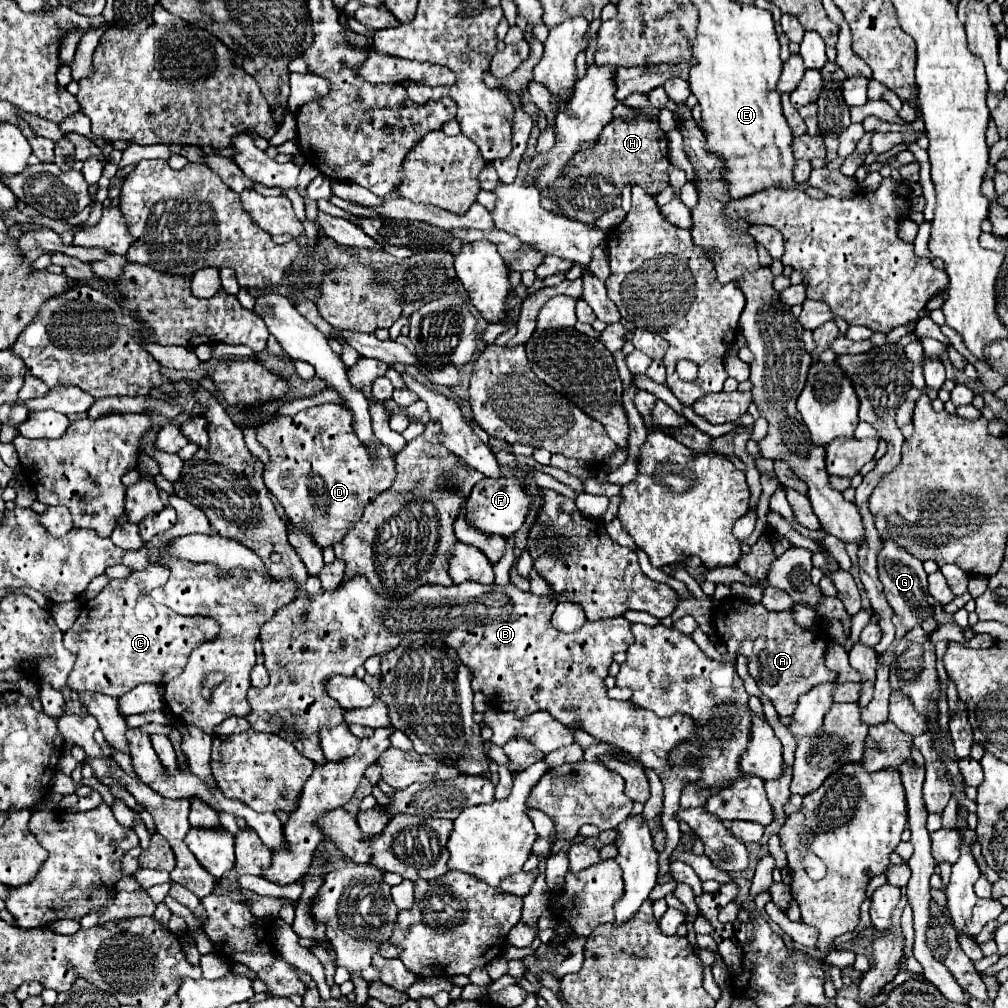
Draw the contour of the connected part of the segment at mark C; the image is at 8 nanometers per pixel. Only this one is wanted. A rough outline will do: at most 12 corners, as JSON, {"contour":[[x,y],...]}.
{"contour":[[166,566],[110,580],[64,634],[72,692],[164,686],[214,618],[150,590]]}

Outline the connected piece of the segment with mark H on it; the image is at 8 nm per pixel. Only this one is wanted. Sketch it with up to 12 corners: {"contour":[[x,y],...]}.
{"contour":[[638,110],[572,158],[562,216],[592,222],[624,186],[668,186],[668,140]]}

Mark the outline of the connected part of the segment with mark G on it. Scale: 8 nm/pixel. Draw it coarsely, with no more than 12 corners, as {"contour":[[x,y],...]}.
{"contour":[[884,542],[878,574],[906,630],[930,636],[936,600],[922,562]]}

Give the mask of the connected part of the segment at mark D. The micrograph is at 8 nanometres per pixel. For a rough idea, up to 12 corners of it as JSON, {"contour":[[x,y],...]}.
{"contour":[[320,404],[256,430],[264,484],[320,548],[390,488],[352,412]]}

